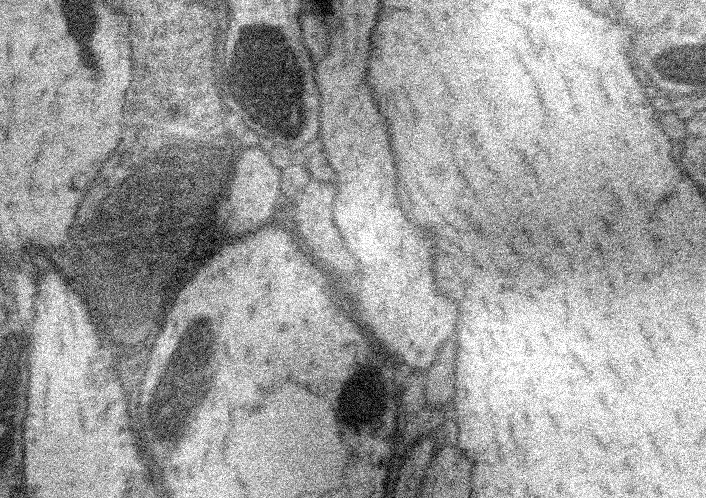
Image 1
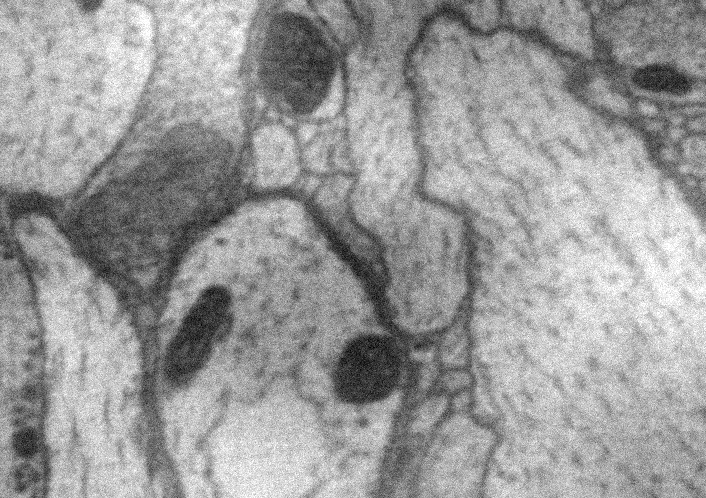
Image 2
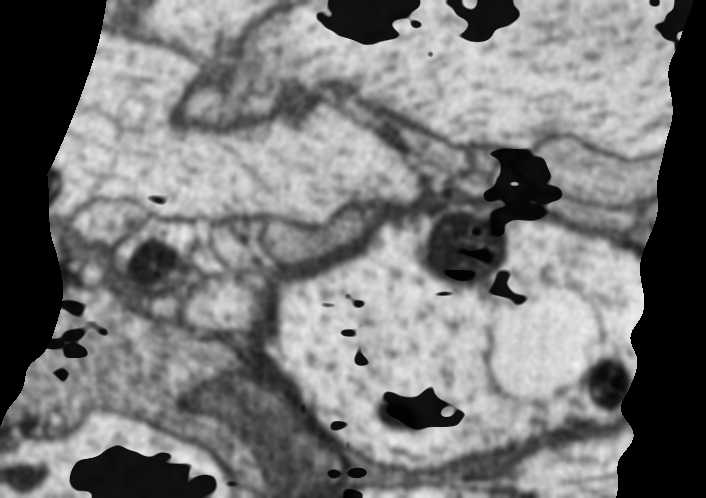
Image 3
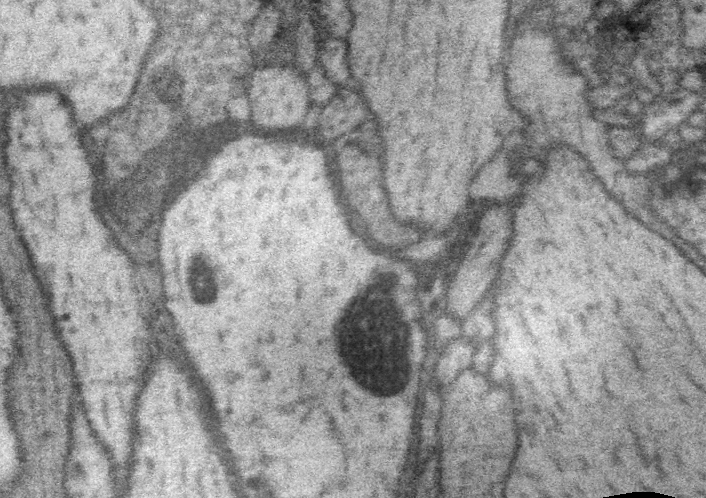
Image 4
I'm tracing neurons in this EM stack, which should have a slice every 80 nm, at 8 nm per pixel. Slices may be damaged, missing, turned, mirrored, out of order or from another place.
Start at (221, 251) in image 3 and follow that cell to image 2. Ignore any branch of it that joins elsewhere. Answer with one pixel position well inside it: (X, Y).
(316, 158)

